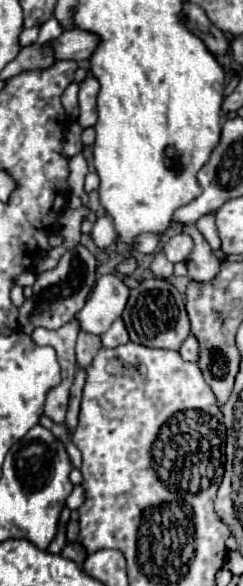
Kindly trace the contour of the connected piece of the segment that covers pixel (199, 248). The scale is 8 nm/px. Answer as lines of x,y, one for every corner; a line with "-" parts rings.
184,226
184,232
194,238
194,250
186,260
188,278
194,280
194,282
210,282
218,274
220,262
212,256
210,244
196,230
196,226

